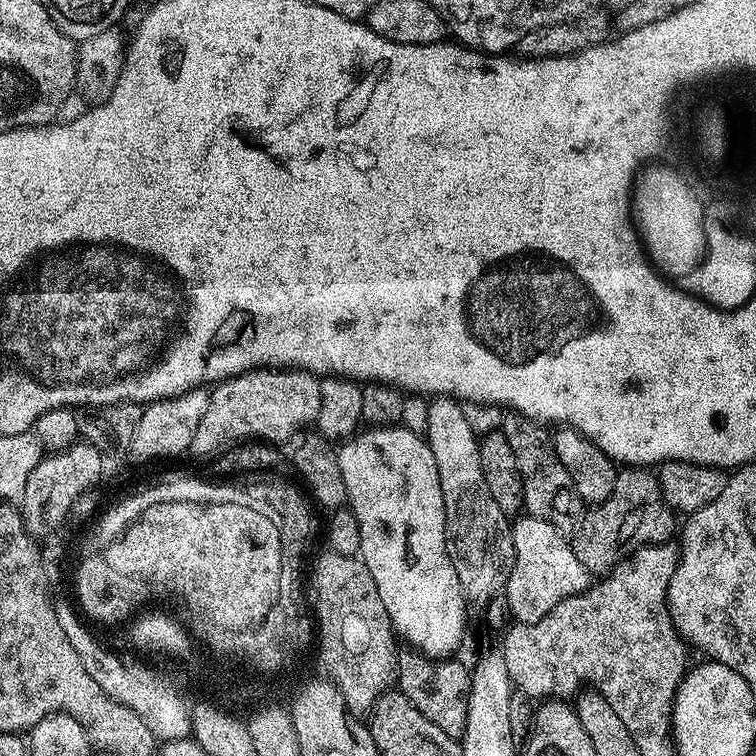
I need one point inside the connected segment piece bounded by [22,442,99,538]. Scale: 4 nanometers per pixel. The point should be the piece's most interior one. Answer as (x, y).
(59, 476)

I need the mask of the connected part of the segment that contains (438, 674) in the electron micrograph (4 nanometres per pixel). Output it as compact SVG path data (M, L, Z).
M415 650L401 655L398 660L398 691L438 730L446 730L446 734L460 738L464 735L468 714L468 695L472 689L472 674L469 665L464 665L457 658L429 658Z

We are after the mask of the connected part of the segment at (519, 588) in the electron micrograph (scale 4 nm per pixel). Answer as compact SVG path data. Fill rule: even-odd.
M524 514L512 524L512 537L516 557L510 570L506 595L515 623L538 622L538 618L546 618L558 602L587 590L590 574L582 562L578 562L571 543L559 528L542 518Z

